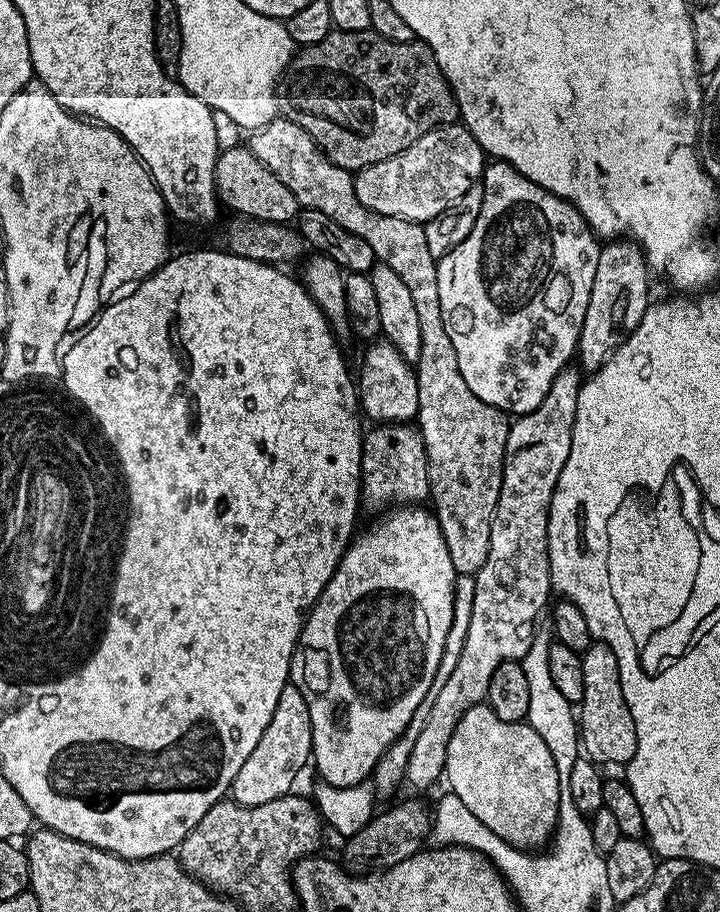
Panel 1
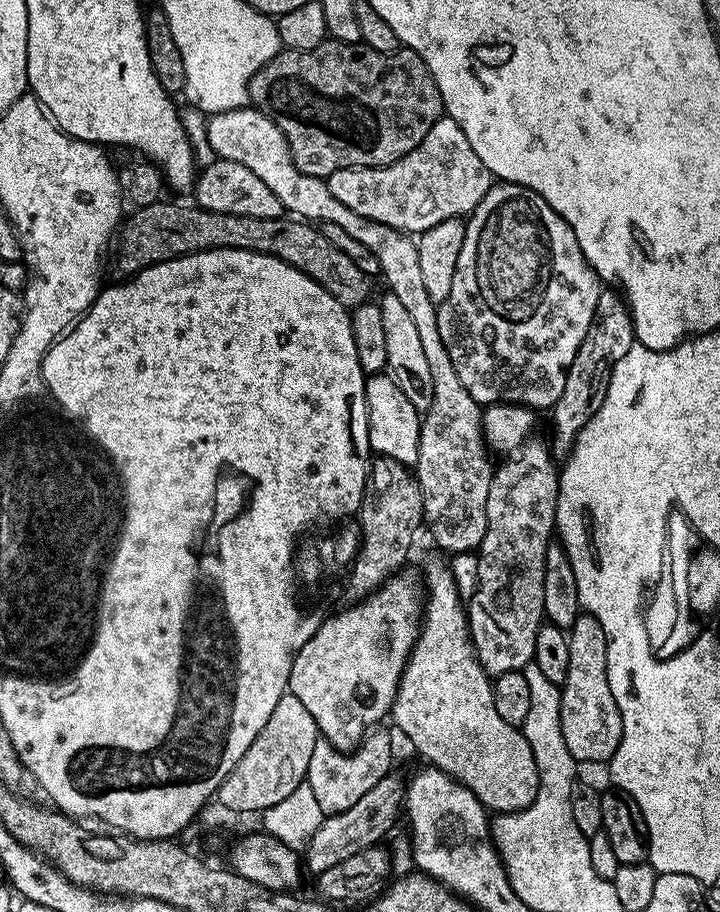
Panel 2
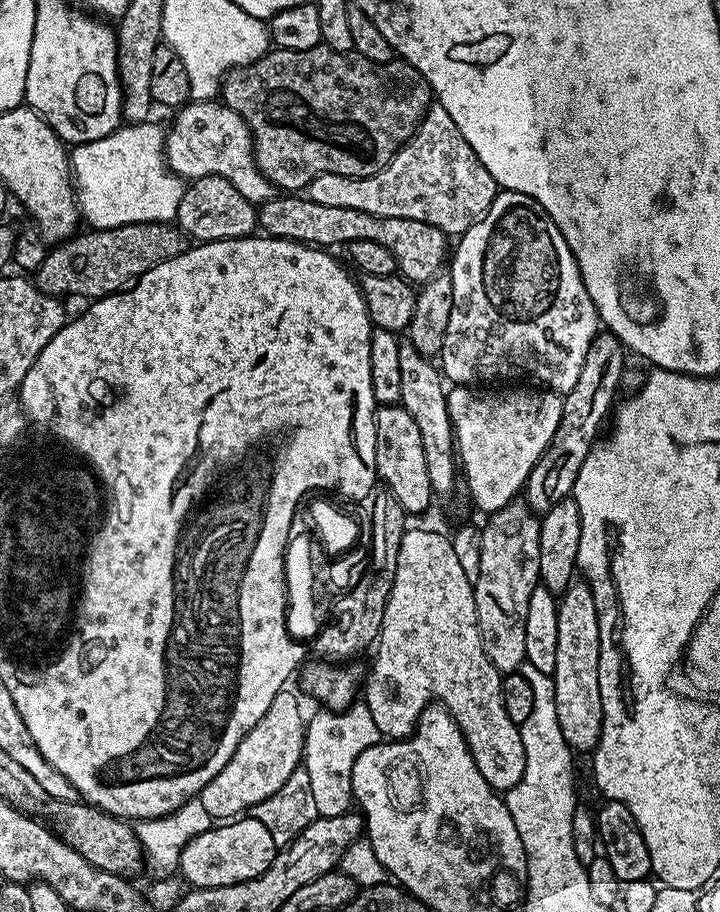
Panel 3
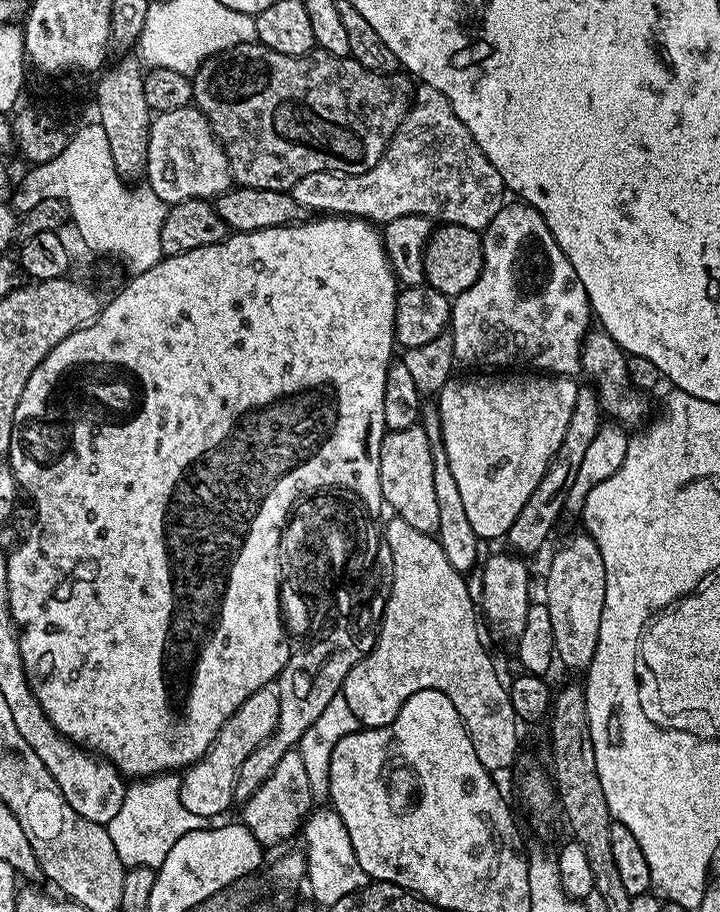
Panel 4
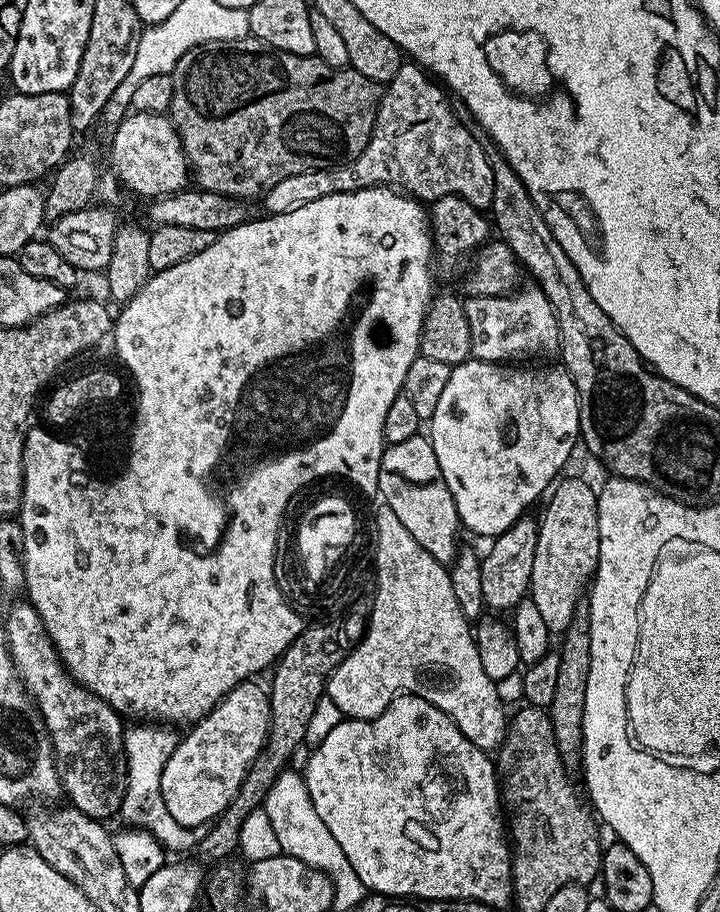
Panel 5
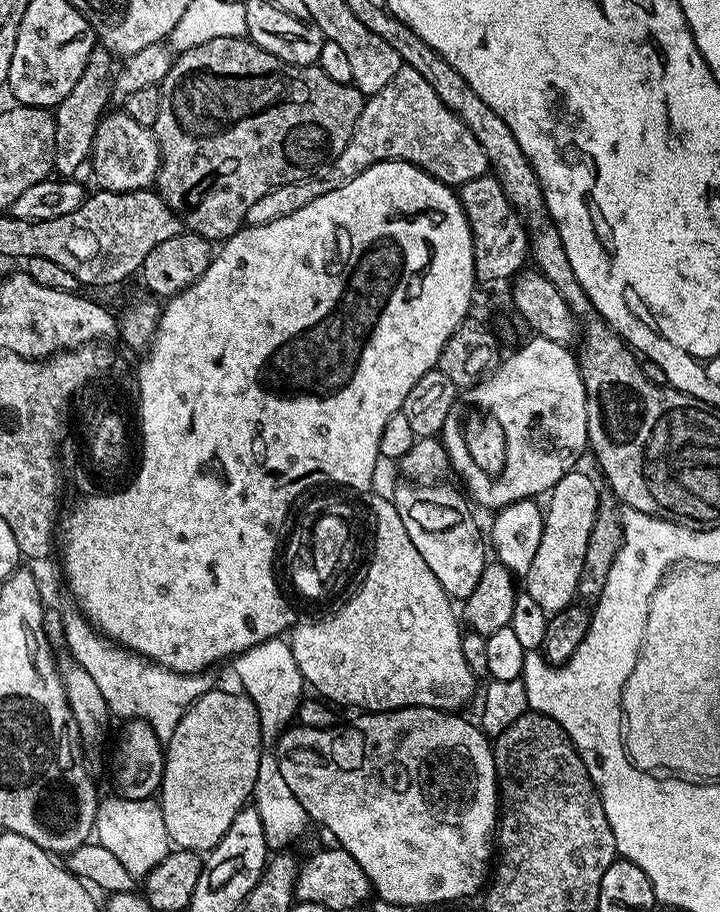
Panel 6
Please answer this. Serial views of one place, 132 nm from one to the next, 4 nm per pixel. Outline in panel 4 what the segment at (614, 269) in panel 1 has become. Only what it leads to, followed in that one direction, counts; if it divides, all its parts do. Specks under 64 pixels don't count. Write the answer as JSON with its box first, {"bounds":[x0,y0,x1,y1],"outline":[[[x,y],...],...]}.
{"bounds":[506,386,602,558],"outline":[[[591,386],[581,387],[576,393],[574,402],[574,414],[570,414],[570,423],[566,426],[566,434],[562,434],[562,446],[550,458],[546,466],[546,474],[534,486],[534,494],[526,498],[526,506],[518,510],[518,518],[510,526],[506,537],[507,547],[513,553],[521,557],[529,558],[548,540],[548,535],[556,528],[560,516],[564,512],[564,503],[566,494],[570,494],[570,486],[574,486],[574,478],[578,478],[578,470],[584,459],[590,441],[594,439],[594,434],[598,434],[602,423],[602,409],[600,407],[600,398],[596,394],[596,389]]]}

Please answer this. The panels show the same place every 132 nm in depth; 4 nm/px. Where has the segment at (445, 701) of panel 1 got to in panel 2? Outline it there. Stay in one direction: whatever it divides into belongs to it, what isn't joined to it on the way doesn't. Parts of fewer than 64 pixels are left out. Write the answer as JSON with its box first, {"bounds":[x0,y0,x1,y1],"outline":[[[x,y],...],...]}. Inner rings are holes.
{"bounds":[307,438,560,874],"outline":[[[529,438],[520,445],[514,452],[507,453],[505,464],[497,463],[492,473],[492,481],[490,482],[490,498],[486,498],[486,522],[488,529],[486,530],[486,538],[482,538],[478,549],[478,576],[476,592],[473,593],[471,599],[467,601],[466,611],[468,613],[468,632],[472,636],[472,645],[476,651],[480,664],[484,667],[489,677],[495,678],[506,674],[507,672],[519,672],[525,668],[527,664],[533,663],[532,655],[534,654],[534,642],[538,638],[538,630],[540,625],[545,623],[544,603],[542,602],[542,582],[546,578],[546,550],[549,544],[554,540],[554,529],[556,526],[556,507],[558,506],[558,490],[560,489],[560,474],[558,471],[558,460],[554,455],[549,441],[536,440],[537,438]],[[389,774],[363,794],[362,798],[359,798],[358,802],[348,810],[333,816],[325,816],[318,830],[308,839],[307,871],[309,868],[312,874],[325,872],[330,870],[330,866],[338,866],[338,862],[358,854],[358,850],[377,847],[397,827],[396,819],[399,816],[401,819],[405,787],[403,779],[400,781],[396,774]]]}

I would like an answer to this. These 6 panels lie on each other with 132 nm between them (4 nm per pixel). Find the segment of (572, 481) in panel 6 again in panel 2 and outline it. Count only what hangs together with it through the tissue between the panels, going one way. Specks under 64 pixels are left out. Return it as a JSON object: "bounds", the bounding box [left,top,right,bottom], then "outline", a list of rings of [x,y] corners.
{"bounds":[560,614,622,765],"outline":[[[582,614],[567,633],[570,670],[560,690],[562,738],[566,738],[566,746],[577,762],[603,765],[618,750],[618,742],[622,742],[622,714],[606,678],[606,630],[602,630],[598,618]]]}

